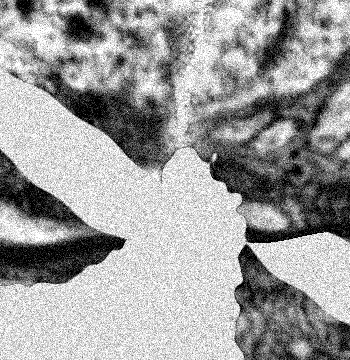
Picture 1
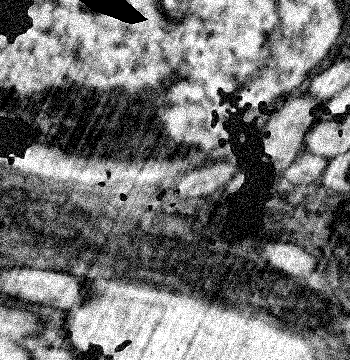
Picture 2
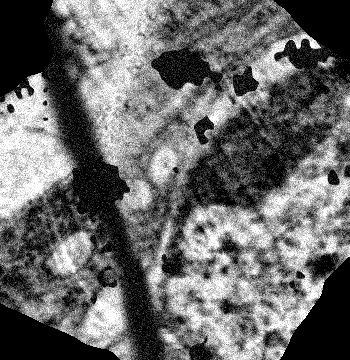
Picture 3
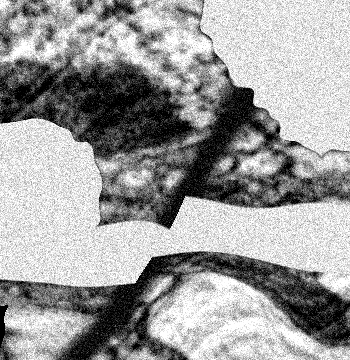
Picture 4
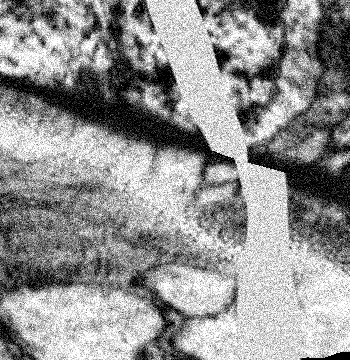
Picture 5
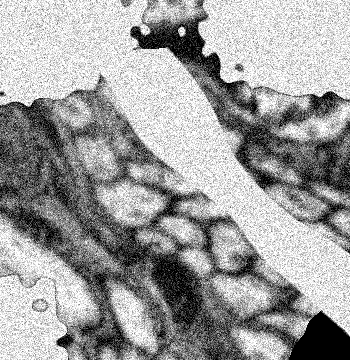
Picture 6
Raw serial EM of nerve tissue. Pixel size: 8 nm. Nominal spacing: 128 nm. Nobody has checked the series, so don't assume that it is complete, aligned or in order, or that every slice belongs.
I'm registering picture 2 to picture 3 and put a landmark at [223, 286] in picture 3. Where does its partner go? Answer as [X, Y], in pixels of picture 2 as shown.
[214, 46]

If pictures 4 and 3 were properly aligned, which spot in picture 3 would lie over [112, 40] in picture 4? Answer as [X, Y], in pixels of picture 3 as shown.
[308, 202]

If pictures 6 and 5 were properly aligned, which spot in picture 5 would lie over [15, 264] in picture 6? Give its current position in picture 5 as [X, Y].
[111, 337]

